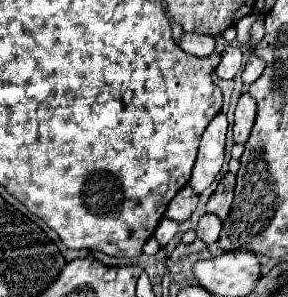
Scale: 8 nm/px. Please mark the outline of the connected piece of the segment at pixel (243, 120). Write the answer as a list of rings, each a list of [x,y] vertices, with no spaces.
[[[244,92],[234,112],[234,142],[236,144],[244,144],[248,140],[254,120],[256,120],[256,100],[248,92]]]

